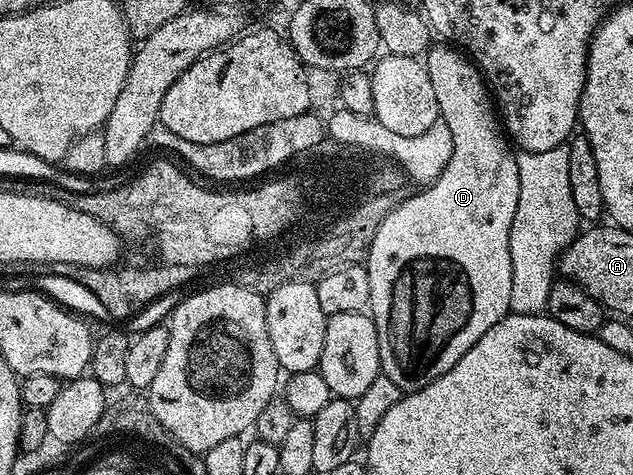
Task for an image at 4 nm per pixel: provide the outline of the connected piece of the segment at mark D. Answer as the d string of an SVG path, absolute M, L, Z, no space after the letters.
M436 43L429 48L426 54L426 64L430 75L430 84L434 86L434 96L440 104L440 116L444 119L453 135L453 154L450 155L446 168L437 175L435 181L425 184L413 197L401 200L389 214L381 221L373 243L369 247L366 258L366 268L370 275L370 316L374 327L378 331L378 343L382 347L392 345L392 369L390 375L394 383L398 383L401 391L411 391L426 387L434 379L441 377L494 323L508 316L510 312L510 223L514 223L514 211L518 211L518 163L516 153L502 128L502 122L498 116L496 102L489 90L488 82L484 80L483 73L459 48L448 43Z

